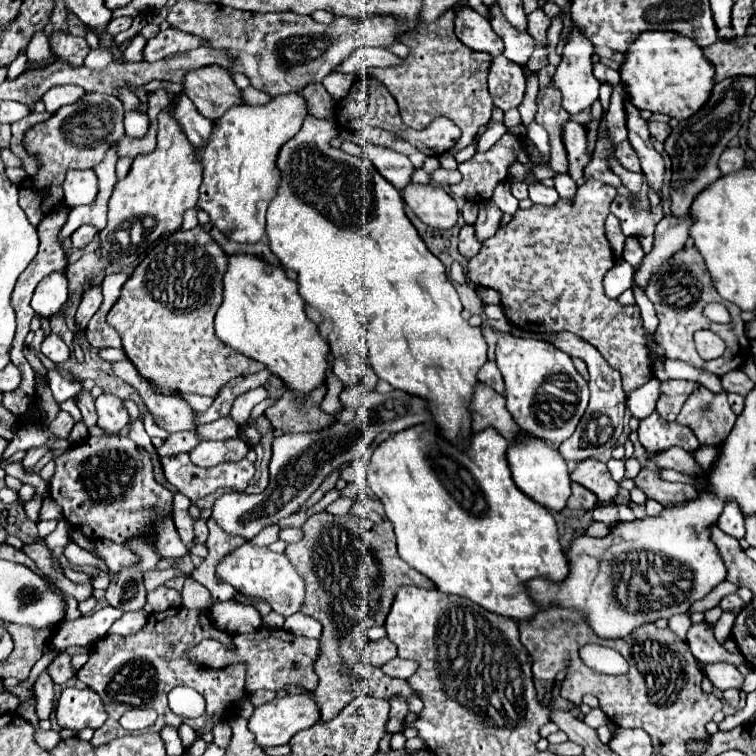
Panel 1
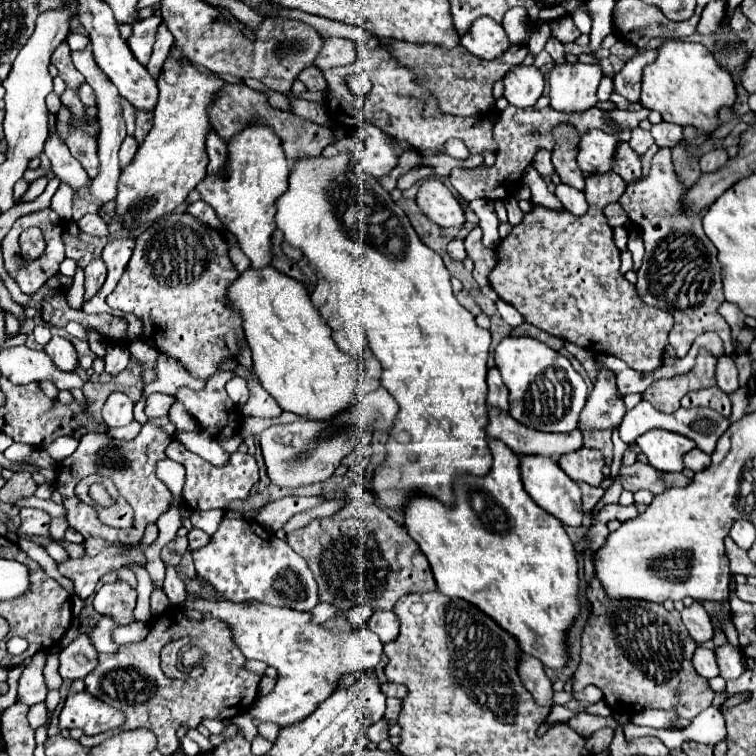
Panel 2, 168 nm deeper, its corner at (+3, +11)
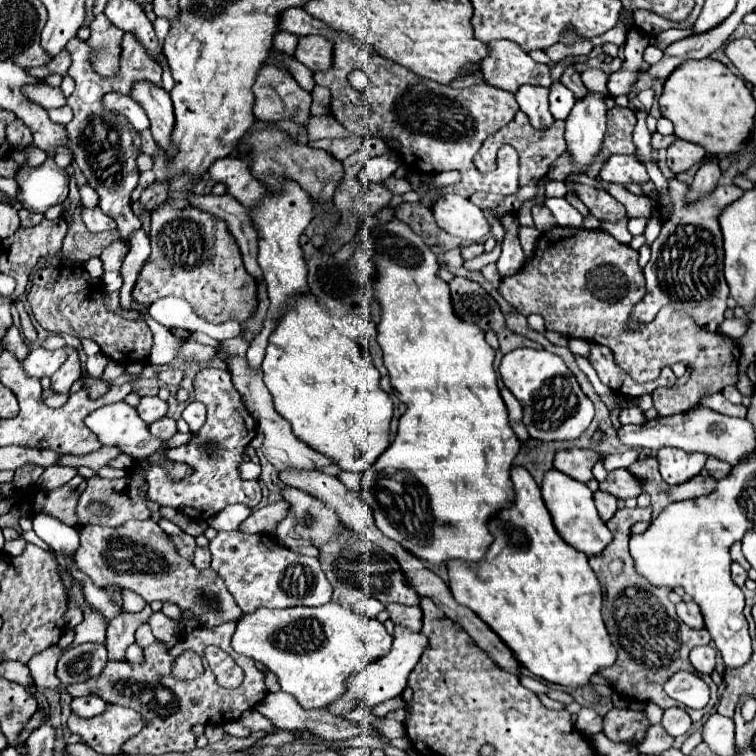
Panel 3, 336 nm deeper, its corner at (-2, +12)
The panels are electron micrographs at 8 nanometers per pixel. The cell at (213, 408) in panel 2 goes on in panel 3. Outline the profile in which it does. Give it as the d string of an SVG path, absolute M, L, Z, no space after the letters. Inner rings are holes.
M213 368L197 372L195 400L207 406L207 422L199 428L199 432L195 432L195 440L191 440L189 446L179 446L165 452L169 460L189 464L193 468L193 474L187 480L172 482L161 466L152 466L146 478L149 498L161 506L179 510L197 522L201 520L201 514L205 518L211 518L229 504L245 504L249 508L255 508L261 502L261 486L259 482L243 480L239 476L239 464L243 462L241 456L247 444L257 433L257 426L250 413L245 410L239 392L235 392L231 374L227 370ZM235 434L243 434L243 438L237 438Z

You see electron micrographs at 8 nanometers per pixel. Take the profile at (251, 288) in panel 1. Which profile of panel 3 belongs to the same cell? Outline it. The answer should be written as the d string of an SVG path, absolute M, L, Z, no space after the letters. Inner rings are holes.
M313 294L295 296L287 304L287 310L279 318L279 326L269 338L263 372L265 386L273 396L275 412L279 412L279 416L283 416L291 424L297 440L303 440L303 444L307 444L309 448L331 458L341 470L363 474L381 456L381 452L389 448L393 402L389 394L379 386L379 370L367 356L363 356L357 342L341 336L335 330L331 314L323 304L317 302Z

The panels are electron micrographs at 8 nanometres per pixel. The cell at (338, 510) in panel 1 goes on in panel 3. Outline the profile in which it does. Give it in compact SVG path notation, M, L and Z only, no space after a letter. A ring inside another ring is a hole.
M279 500L275 504L267 504L265 508L251 512L249 518L245 522L241 522L239 530L247 532L247 534L267 534L277 526L277 522L285 514L287 514L287 504L283 500Z

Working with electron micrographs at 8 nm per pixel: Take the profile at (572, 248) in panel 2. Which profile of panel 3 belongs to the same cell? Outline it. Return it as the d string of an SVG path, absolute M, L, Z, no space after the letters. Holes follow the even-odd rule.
M551 228L549 232L541 234L535 256L531 262L527 262L515 276L509 276L501 280L499 294L523 316L539 314L545 320L545 330L553 330L565 336L577 336L583 340L591 340L597 344L607 346L611 352L615 352L615 362L619 368L623 368L635 382L649 382L655 380L663 366L671 366L675 362L682 362L687 368L691 368L689 380L677 388L657 388L653 392L653 404L659 410L661 416L673 416L687 412L699 406L699 400L703 396L721 392L725 386L735 386L739 382L739 344L719 332L709 332L705 326L695 324L689 320L685 312L679 312L675 308L663 308L655 318L655 328L639 328L639 330L627 330L627 320L631 314L631 308L639 298L645 296L645 278L643 270L639 268L639 256L637 250L631 246L623 246L617 240L613 240L607 232L601 230L577 230L577 228Z

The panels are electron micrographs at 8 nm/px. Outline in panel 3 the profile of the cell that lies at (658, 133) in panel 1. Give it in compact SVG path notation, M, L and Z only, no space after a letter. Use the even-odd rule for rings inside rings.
M677 140L667 150L667 164L673 174L681 174L681 172L687 172L691 166L699 164L703 156L705 156L705 150L699 144Z

